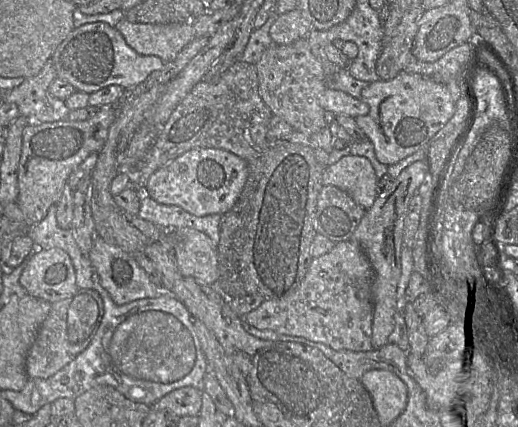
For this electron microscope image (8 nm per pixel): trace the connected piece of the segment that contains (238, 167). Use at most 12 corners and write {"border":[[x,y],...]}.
{"border":[[195,148],[156,170],[146,191],[197,217],[237,202],[248,162]]}

